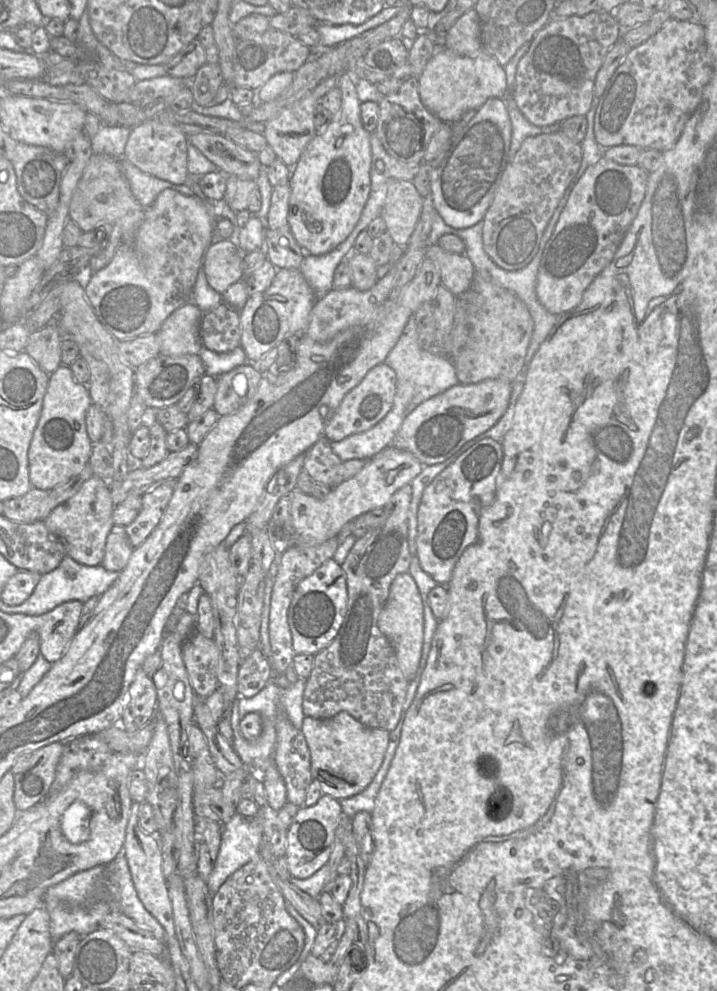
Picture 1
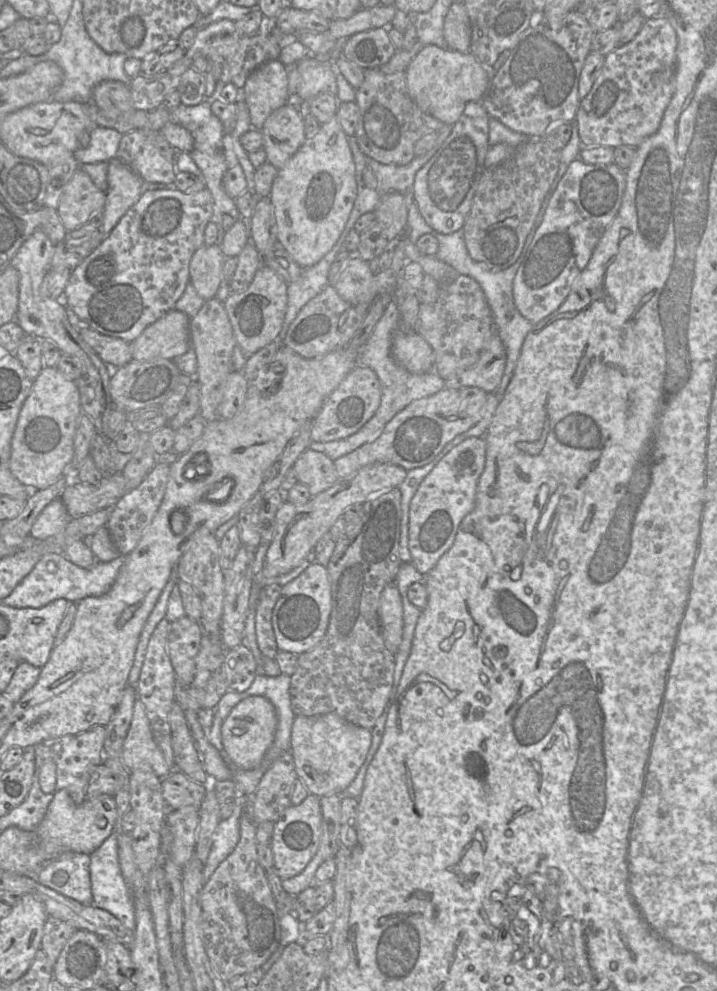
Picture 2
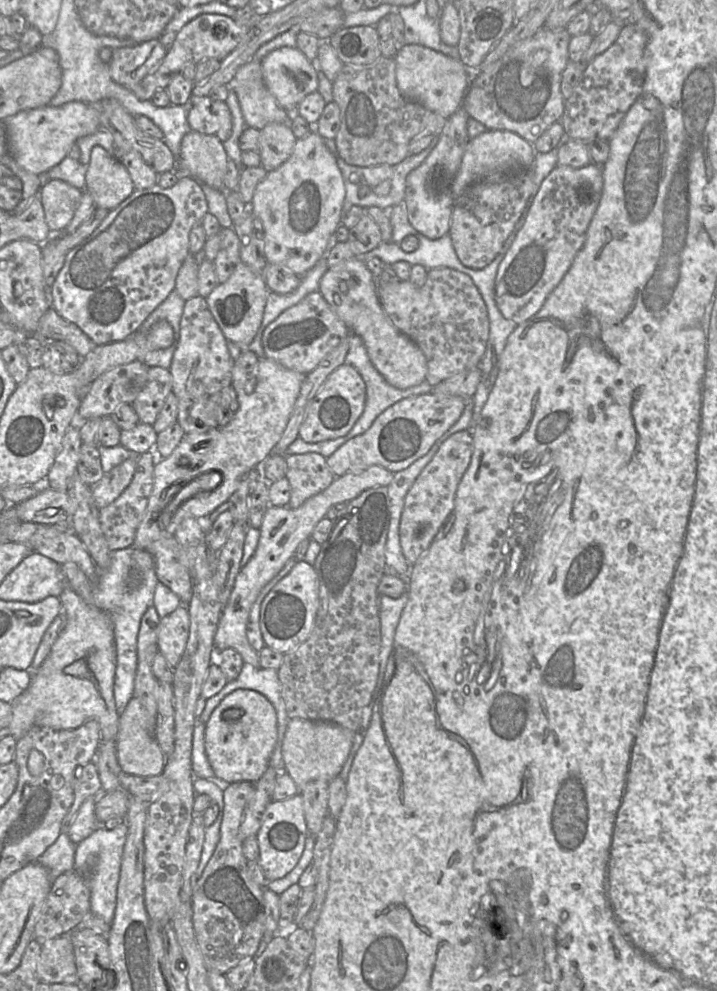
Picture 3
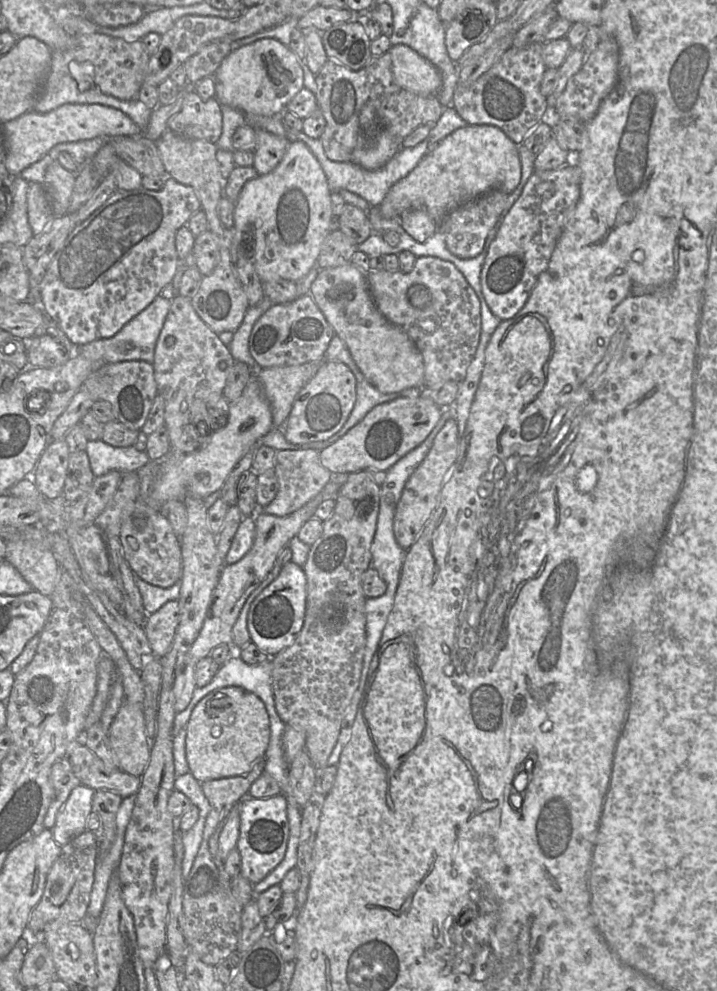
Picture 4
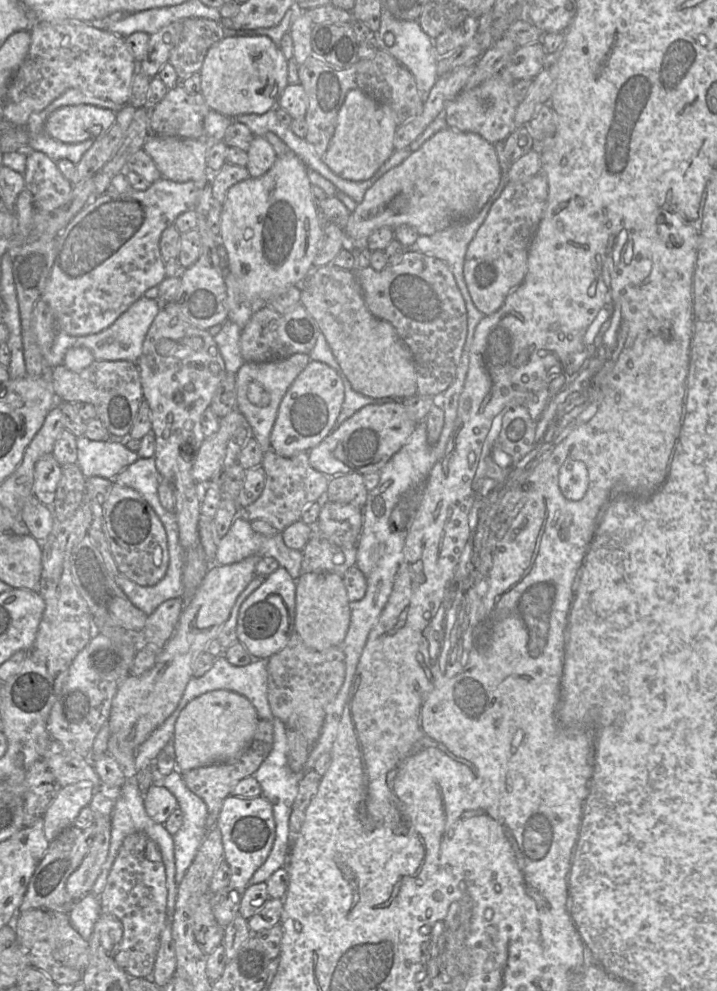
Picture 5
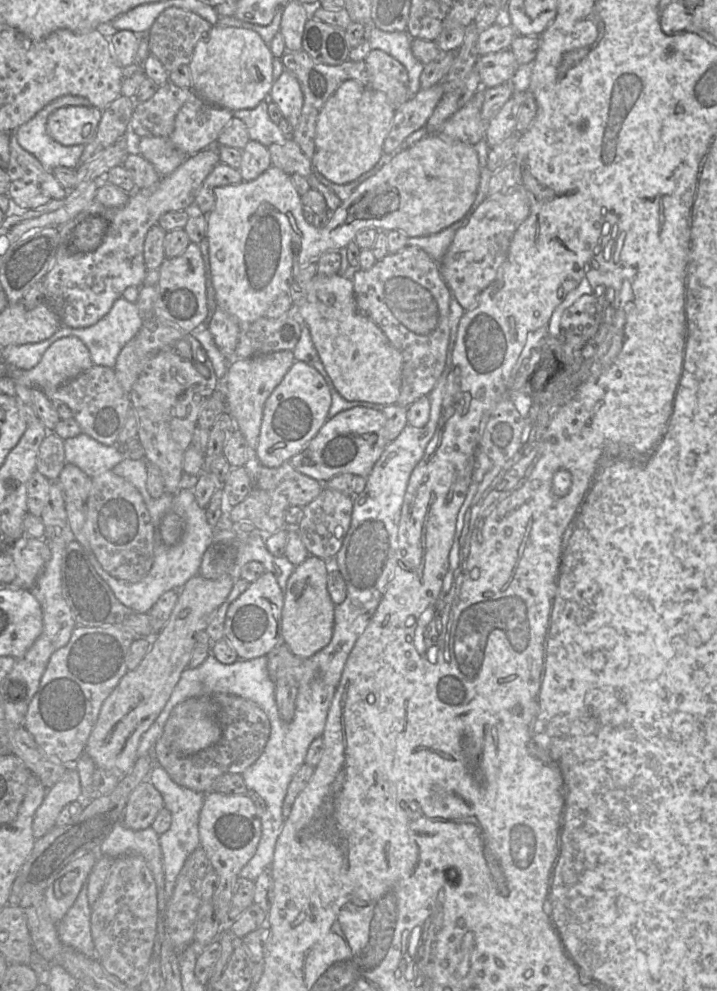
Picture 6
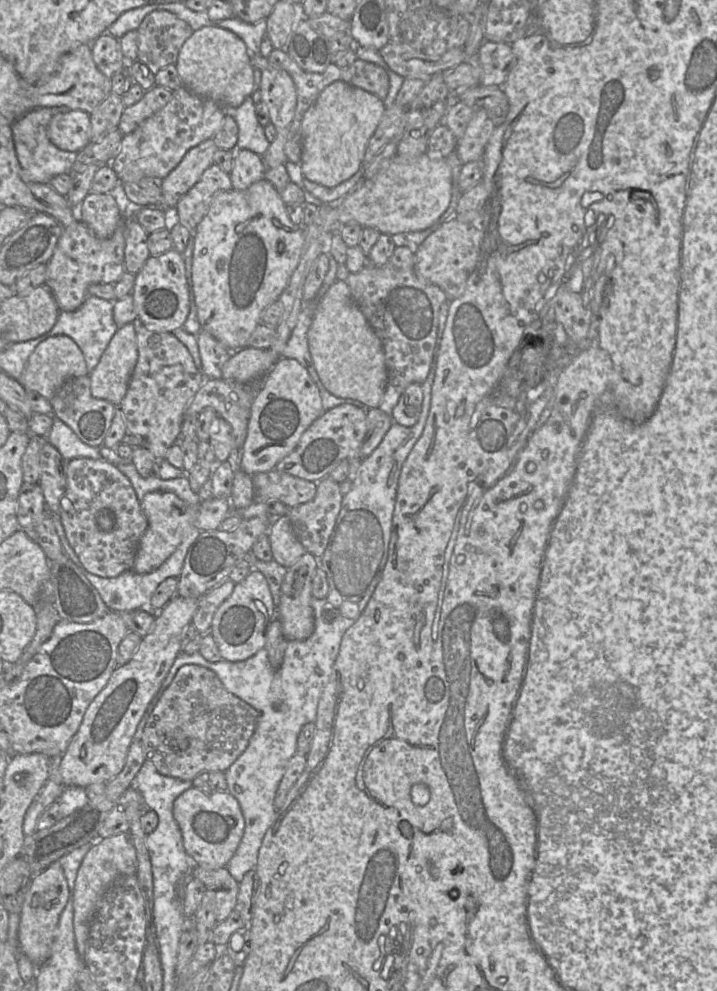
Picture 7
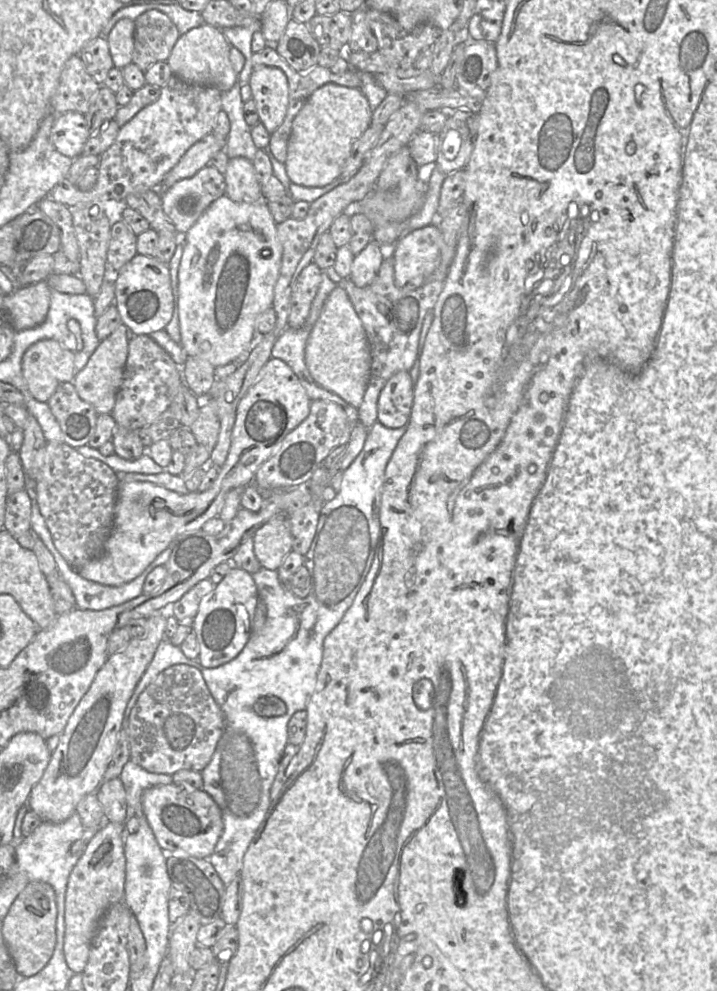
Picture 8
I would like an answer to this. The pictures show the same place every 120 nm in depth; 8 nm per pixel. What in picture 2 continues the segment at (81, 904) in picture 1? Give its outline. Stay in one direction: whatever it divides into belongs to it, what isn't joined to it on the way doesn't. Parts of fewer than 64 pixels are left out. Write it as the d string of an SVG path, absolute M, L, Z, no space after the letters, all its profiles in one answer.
M65 852L45 865L36 879L44 886L85 905L93 905L90 855Z

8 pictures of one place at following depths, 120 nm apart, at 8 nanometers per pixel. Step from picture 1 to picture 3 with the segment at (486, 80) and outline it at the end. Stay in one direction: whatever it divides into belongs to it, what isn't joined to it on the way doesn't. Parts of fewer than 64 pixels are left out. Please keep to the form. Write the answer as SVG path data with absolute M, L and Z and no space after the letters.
M418 44L398 47L394 59L397 87L405 98L420 103L446 119L461 107L475 70L468 69L459 59Z

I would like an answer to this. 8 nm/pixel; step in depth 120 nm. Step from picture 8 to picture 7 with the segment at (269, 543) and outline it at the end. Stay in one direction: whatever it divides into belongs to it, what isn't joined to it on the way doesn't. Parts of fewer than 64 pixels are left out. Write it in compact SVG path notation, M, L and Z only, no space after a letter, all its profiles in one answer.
M288 516L274 517L267 530L273 560L289 568L306 553L297 539Z

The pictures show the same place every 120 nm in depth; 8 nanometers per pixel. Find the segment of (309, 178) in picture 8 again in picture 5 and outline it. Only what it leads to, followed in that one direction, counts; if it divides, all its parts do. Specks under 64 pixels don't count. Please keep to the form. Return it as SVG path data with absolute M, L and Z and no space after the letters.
M352 89L339 110L335 132L322 160L343 179L367 180L395 151L393 142L396 128L394 113L387 104L374 100L359 89Z

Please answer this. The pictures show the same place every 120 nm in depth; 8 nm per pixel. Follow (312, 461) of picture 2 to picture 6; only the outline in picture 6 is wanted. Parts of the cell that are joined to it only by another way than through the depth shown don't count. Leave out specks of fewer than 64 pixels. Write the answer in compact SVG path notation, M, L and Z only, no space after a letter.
M289 462L274 468L261 465L258 481L251 493L244 501L231 508L229 516L232 522L247 520L256 526L259 533L271 535L288 527L285 513L289 508L306 506L320 495L324 487L325 484L300 473Z

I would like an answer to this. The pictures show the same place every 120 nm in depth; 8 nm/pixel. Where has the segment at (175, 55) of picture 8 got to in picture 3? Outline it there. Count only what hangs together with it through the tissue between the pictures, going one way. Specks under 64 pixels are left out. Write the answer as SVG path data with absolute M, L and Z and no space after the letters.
M297 48L273 50L261 60L261 67L266 87L285 110L318 90L316 65Z

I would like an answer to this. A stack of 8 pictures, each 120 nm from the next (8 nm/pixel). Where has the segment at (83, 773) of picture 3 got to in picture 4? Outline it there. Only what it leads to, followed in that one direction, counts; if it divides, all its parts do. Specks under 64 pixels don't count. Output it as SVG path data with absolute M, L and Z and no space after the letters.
M64 758L55 762L51 768L50 779L55 789L55 799L51 803L44 819L46 829L52 829L56 822L56 816L64 803L69 798L72 790L81 785L75 776L70 762Z

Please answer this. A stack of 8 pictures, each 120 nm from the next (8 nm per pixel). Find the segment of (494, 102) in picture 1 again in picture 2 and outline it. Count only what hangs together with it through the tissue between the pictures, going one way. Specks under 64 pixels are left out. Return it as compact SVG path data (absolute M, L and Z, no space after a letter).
M480 101L469 102L458 121L452 125L449 137L415 175L412 197L426 223L438 233L452 234L461 230L470 212L480 176L485 170L485 157L491 146L489 144L490 118Z

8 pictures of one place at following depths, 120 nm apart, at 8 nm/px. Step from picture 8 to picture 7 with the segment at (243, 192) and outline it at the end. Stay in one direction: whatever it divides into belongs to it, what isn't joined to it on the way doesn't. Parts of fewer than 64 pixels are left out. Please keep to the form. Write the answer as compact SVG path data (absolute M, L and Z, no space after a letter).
M247 149L236 150L233 167L229 173L232 189L247 189L264 178L266 169L262 156Z

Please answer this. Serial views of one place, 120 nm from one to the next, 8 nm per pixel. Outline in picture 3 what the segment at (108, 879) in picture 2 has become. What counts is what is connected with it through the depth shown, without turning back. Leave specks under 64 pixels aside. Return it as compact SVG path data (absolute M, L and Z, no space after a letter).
M125 823L113 829L97 826L88 837L76 844L75 870L86 879L90 888L90 911L109 924L115 914L117 886L127 831Z

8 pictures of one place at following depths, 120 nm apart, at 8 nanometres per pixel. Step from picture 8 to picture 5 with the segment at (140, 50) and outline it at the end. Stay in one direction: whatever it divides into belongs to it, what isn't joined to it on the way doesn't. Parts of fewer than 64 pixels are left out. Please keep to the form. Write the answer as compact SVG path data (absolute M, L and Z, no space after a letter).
M186 18L178 21L183 21L183 31L180 41L170 52L168 63L174 67L179 80L184 80L194 73L199 73L209 48L225 37L224 21L206 18Z

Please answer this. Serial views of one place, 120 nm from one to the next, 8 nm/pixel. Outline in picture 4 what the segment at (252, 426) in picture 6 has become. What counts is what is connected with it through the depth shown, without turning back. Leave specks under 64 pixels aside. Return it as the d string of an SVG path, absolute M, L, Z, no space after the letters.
M322 360L296 366L270 367L254 371L269 402L274 428L283 427L295 397L316 373Z

